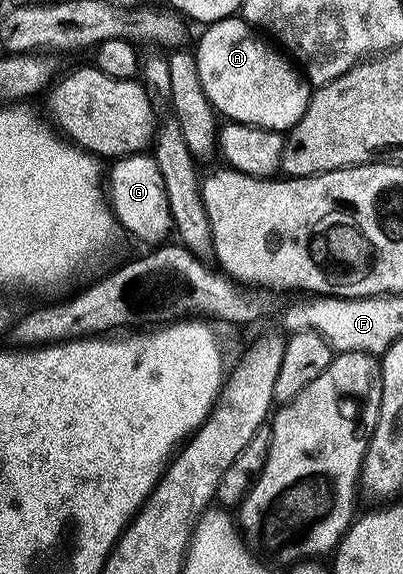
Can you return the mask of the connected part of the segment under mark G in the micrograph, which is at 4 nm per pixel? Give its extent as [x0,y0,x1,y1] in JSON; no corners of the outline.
[107,151,174,246]

